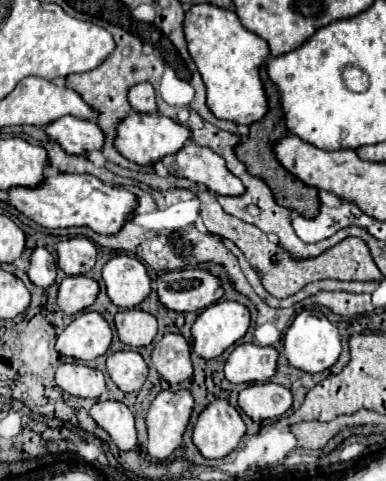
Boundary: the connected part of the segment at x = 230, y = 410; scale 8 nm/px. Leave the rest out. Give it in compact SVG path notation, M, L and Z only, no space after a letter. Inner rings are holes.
M216 398L200 412L192 432L192 442L204 458L224 458L238 446L244 432L246 426L238 410L224 398Z

